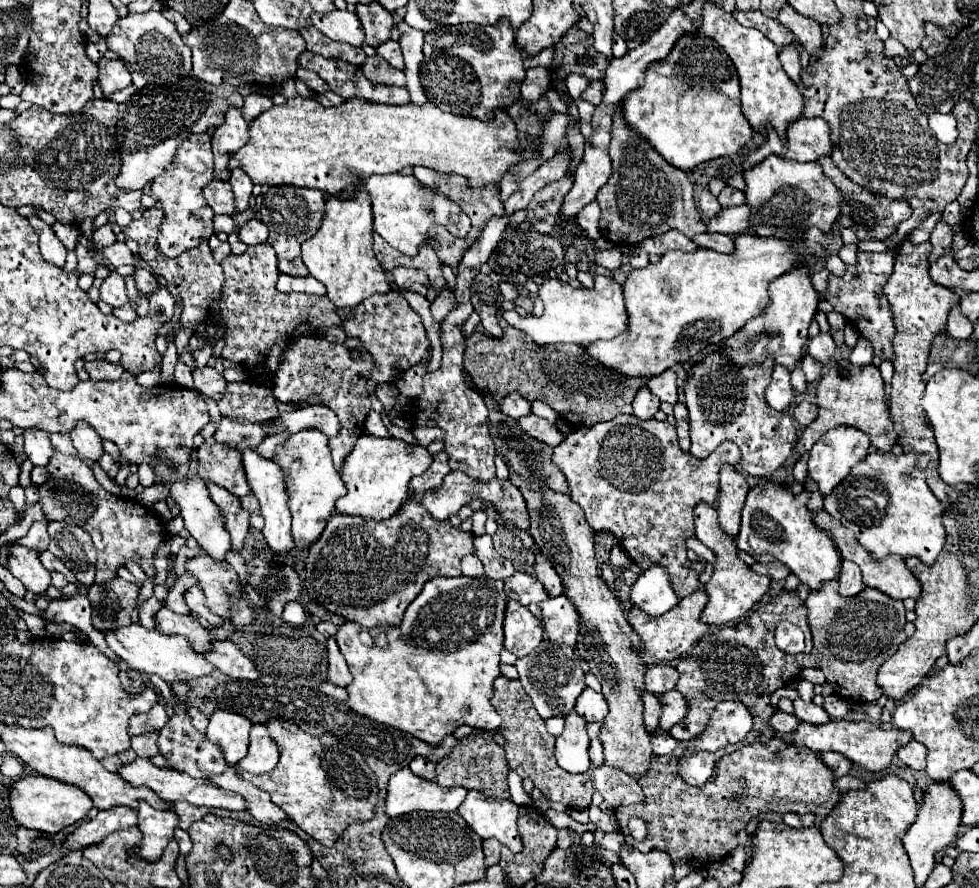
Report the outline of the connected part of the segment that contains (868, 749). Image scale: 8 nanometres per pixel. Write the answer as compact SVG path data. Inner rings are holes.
M832 719L826 725L812 725L812 723L800 723L798 729L794 731L794 745L804 745L812 751L818 753L826 753L826 751L836 751L846 755L852 763L868 769L868 771L884 771L892 757L896 755L896 751L900 747L904 747L908 741L912 739L912 731L902 731L902 729L890 729L884 731L878 725L866 723L866 721L836 721Z

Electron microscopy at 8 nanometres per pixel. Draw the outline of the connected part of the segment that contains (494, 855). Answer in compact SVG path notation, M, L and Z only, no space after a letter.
M490 839L490 841L484 841L484 855L486 855L486 865L496 865L500 861L500 847L502 843L498 839Z

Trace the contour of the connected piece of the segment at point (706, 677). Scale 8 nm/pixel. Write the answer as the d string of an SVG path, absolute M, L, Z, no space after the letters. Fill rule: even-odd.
M784 591L784 593L776 595L770 603L766 603L758 611L750 613L746 619L738 621L732 627L722 627L714 633L708 633L692 647L688 657L684 657L676 665L676 669L680 673L676 691L680 691L682 697L688 701L688 715L684 721L674 725L672 731L668 731L674 739L685 742L700 735L710 721L712 709L720 701L744 703L754 719L752 731L746 735L746 738L738 744L728 746L728 749L724 749L724 753L733 753L746 745L748 741L750 743L752 741L768 741L768 739L776 737L772 727L768 727L768 719L774 713L774 709L770 707L770 695L776 689L786 687L802 671L802 655L788 655L788 653L780 651L774 643L774 629L784 619L796 623L804 631L806 651L810 651L812 637L810 637L810 627L806 621L806 607L798 599L796 591L792 591L792 593ZM744 647L750 653L744 653Z

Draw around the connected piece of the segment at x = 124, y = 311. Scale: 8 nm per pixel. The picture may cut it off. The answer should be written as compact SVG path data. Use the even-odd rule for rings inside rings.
M130 303L114 309L112 313L114 313L114 317L118 317L118 319L122 319L122 321L126 321L126 323L130 323L130 321L136 319L136 311L134 311L134 307L132 307Z

